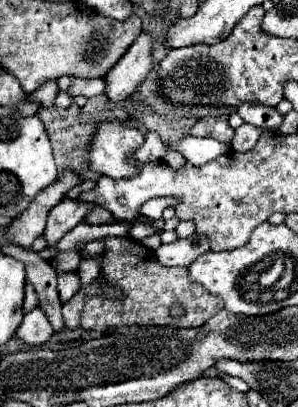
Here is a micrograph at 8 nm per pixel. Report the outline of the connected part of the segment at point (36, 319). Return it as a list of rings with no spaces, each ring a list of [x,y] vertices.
[[[34,308],[34,310],[26,312],[22,324],[20,324],[18,330],[16,330],[16,336],[18,336],[22,342],[30,344],[30,346],[40,346],[40,344],[44,344],[52,334],[54,334],[54,330],[52,330],[52,326],[50,326],[46,314],[44,314],[40,308]]]

